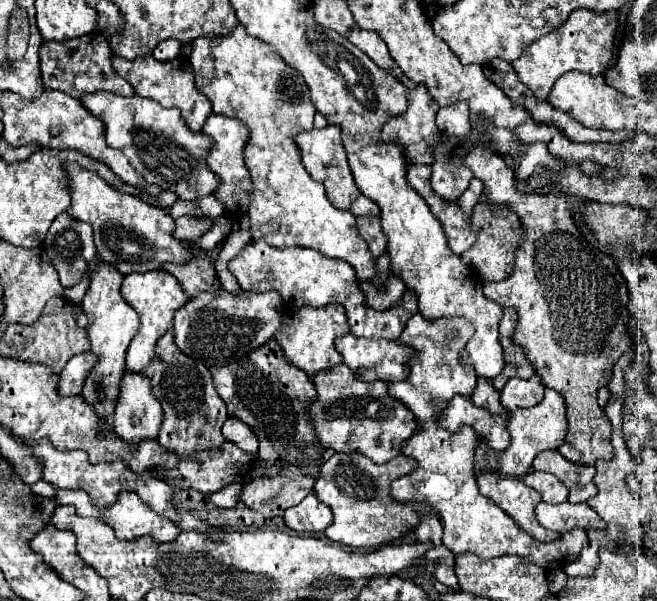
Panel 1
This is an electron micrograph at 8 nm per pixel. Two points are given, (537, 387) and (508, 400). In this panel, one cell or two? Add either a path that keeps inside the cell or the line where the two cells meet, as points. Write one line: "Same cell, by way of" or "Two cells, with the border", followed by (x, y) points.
Same cell, by way of (511, 391)

